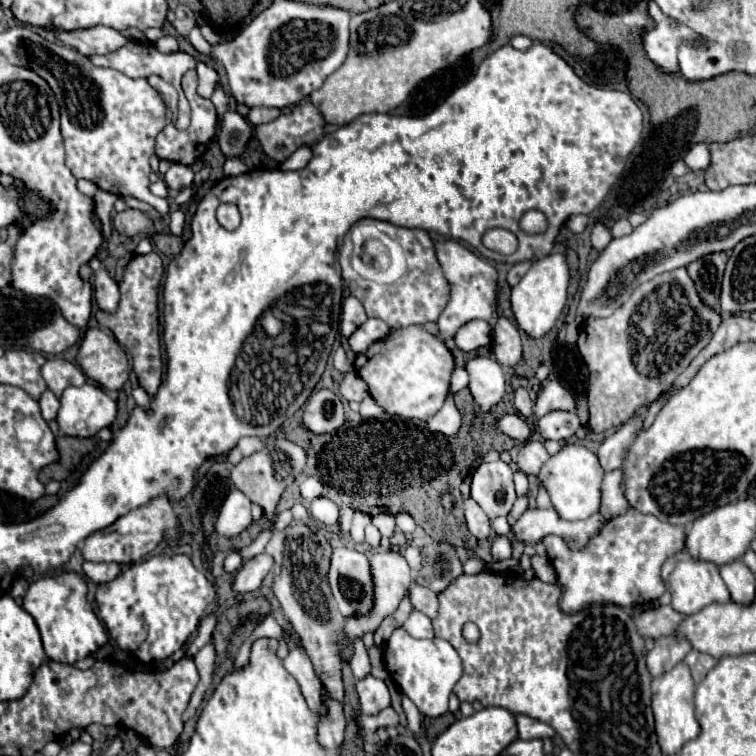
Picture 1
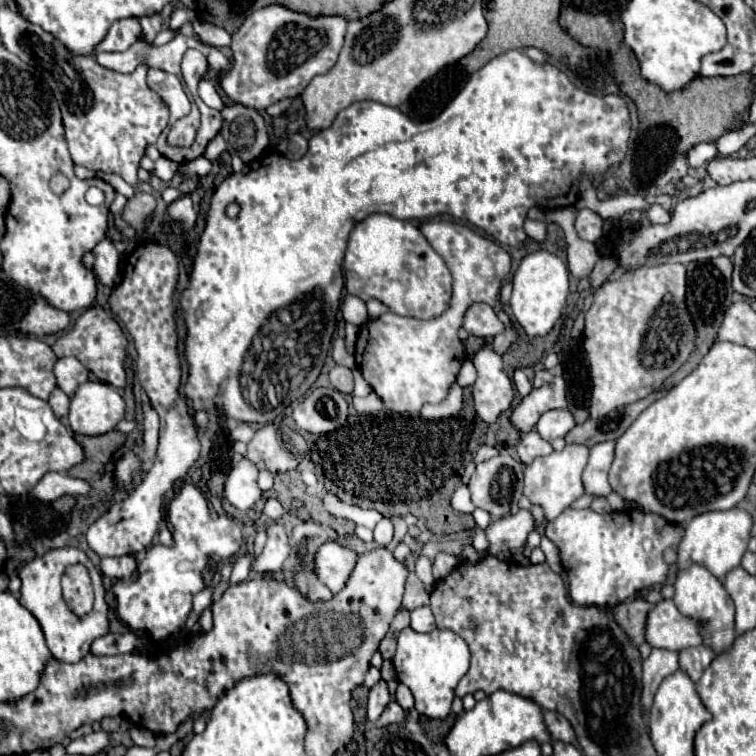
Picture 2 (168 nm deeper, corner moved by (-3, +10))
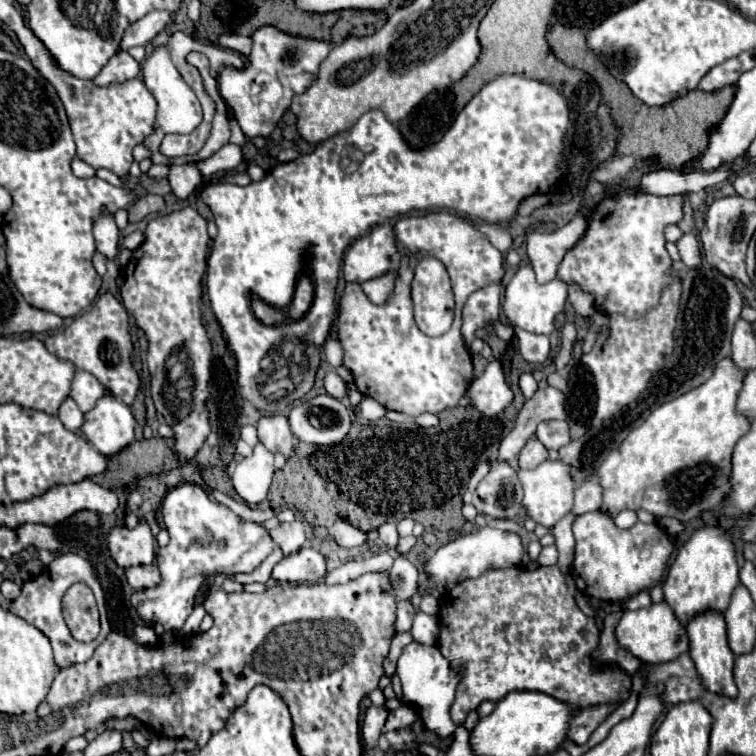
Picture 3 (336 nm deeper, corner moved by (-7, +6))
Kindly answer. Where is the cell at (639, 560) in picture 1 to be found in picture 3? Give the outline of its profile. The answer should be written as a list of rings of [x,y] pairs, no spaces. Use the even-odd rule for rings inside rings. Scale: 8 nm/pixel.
[[[599,510],[579,516],[573,522],[573,534],[577,546],[571,576],[585,596],[603,602],[623,602],[659,584],[675,550],[671,538],[659,524],[637,522],[631,530],[619,530],[613,518]]]

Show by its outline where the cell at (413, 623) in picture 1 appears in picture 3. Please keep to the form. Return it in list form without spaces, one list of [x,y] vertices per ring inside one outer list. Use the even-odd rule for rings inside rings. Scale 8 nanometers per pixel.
[[[417,612],[415,620],[413,620],[413,626],[411,626],[411,636],[419,644],[435,646],[437,640],[439,640],[439,620],[435,616]]]

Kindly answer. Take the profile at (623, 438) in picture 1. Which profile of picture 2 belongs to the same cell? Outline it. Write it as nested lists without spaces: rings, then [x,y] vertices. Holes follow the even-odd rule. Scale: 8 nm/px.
[[[607,440],[603,444],[595,444],[595,448],[591,448],[589,462],[583,472],[583,486],[585,486],[587,494],[595,494],[595,496],[609,496],[611,494],[611,486],[607,482],[607,472],[611,468],[613,456],[615,456],[615,442],[613,440]]]

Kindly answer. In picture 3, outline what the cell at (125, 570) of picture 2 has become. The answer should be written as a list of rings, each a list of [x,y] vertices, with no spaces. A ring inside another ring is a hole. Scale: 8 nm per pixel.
[[[151,564],[151,566],[135,566],[135,568],[129,568],[125,574],[127,574],[127,582],[135,590],[155,588],[155,586],[159,586],[159,580],[161,580],[157,564]]]

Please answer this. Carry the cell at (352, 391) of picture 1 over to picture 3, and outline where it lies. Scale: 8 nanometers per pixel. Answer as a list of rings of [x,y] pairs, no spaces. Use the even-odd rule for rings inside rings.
[[[327,372],[325,374],[325,390],[329,396],[337,398],[337,400],[345,400],[347,398],[347,388],[345,388],[345,382],[335,374],[335,372]]]

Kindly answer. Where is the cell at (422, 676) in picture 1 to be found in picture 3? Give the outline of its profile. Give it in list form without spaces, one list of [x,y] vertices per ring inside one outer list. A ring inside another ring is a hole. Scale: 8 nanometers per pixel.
[[[411,642],[405,646],[403,654],[397,662],[397,676],[403,684],[403,698],[407,704],[413,704],[419,710],[421,720],[425,726],[435,732],[439,738],[449,738],[455,734],[455,724],[449,716],[449,708],[453,704],[453,696],[459,682],[459,670],[451,670],[449,662],[441,656],[437,646],[423,646],[417,642]]]

